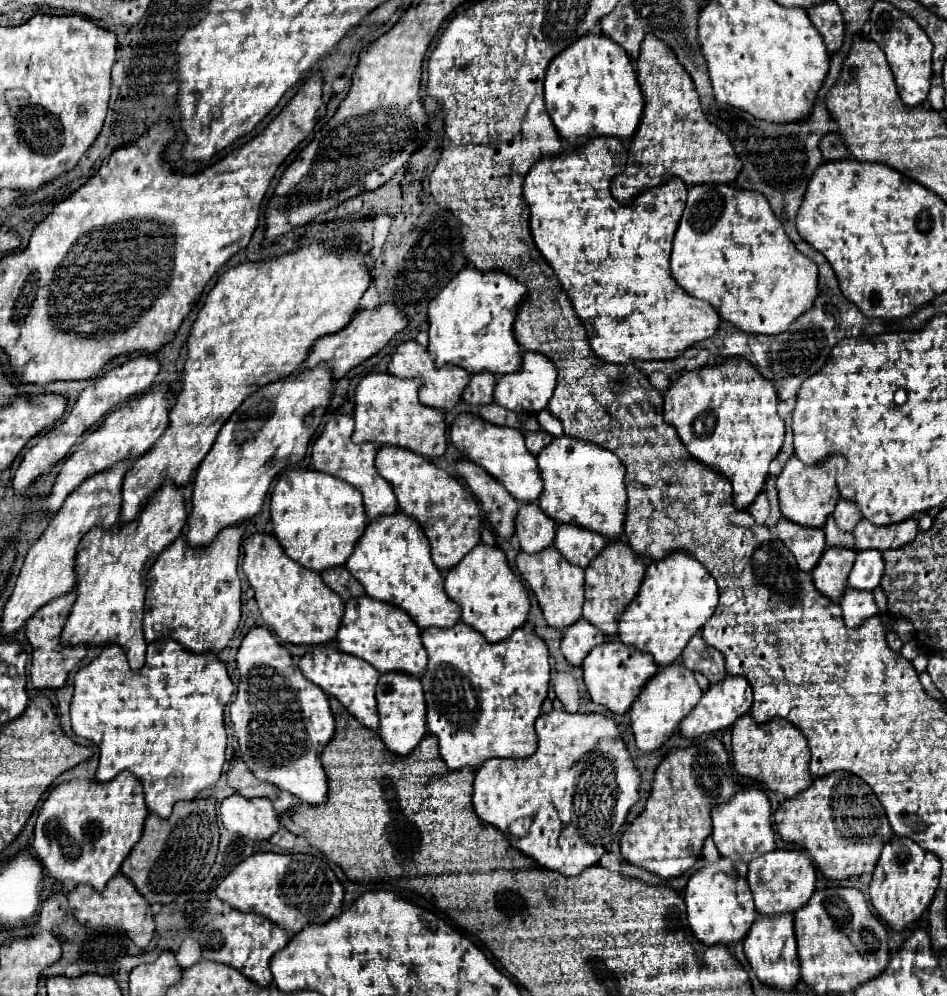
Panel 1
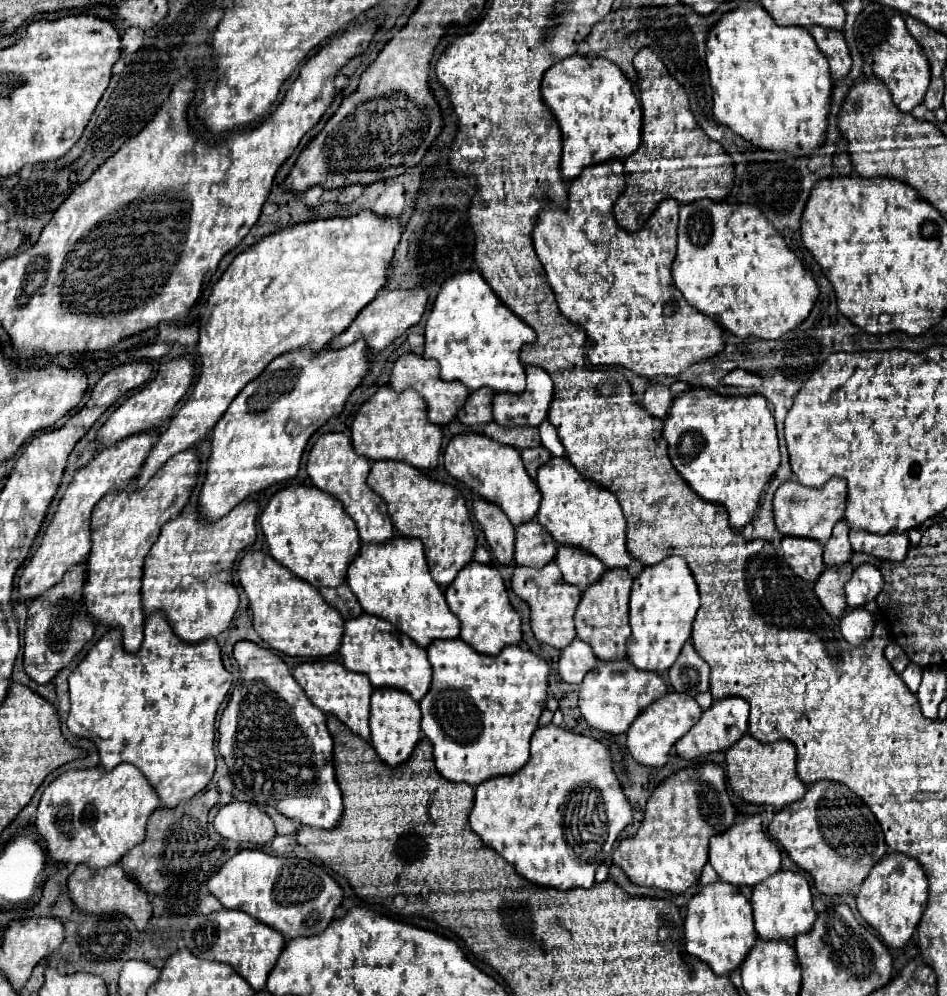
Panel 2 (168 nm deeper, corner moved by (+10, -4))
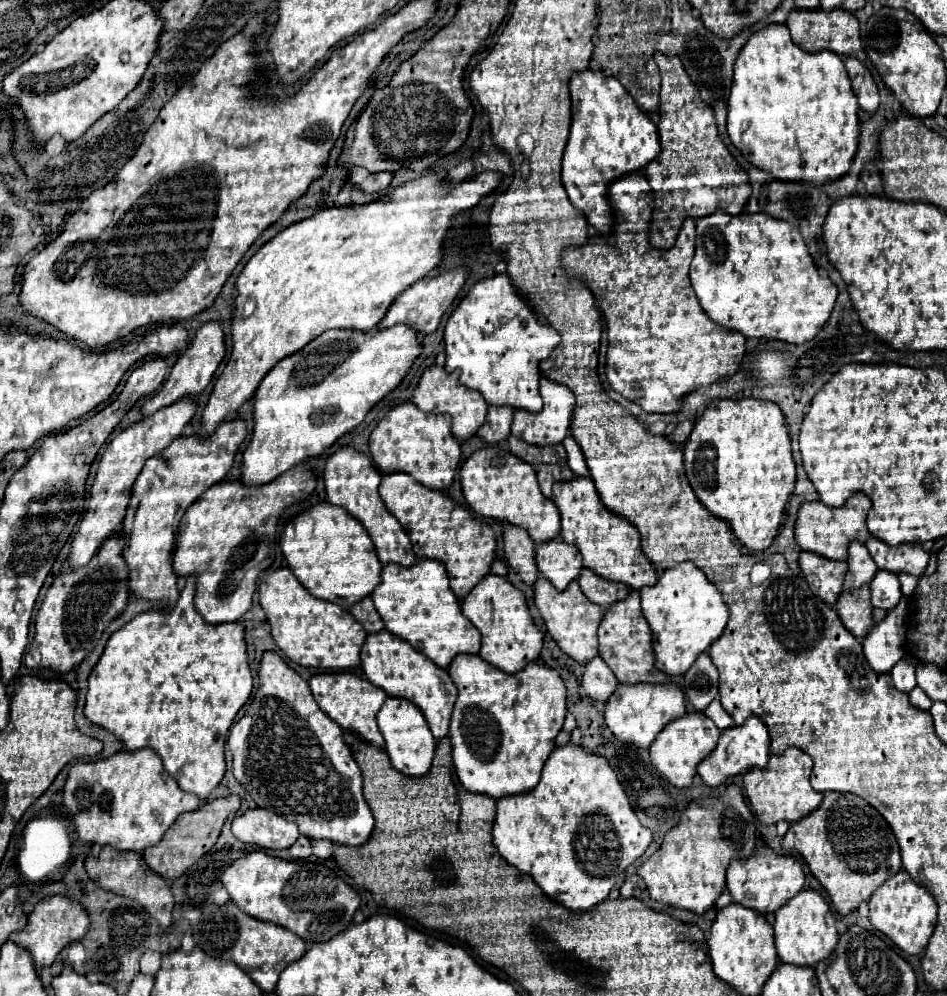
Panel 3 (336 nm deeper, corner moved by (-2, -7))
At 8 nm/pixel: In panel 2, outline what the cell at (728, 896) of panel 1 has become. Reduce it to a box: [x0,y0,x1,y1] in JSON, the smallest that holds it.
[685,883,757,975]

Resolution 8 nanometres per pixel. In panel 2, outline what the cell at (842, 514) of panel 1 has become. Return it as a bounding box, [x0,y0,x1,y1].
[823,521,853,567]

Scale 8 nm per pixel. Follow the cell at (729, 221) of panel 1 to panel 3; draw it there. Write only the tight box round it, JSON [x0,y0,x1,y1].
[691,210,837,344]

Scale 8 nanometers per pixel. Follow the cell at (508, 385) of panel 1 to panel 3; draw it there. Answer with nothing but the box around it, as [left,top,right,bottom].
[511,378,573,444]

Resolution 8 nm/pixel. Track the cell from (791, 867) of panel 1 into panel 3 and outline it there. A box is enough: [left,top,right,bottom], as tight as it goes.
[775,888,839,966]

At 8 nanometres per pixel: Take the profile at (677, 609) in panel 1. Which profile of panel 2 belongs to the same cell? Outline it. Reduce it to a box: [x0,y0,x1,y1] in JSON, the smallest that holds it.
[627,557,699,671]

